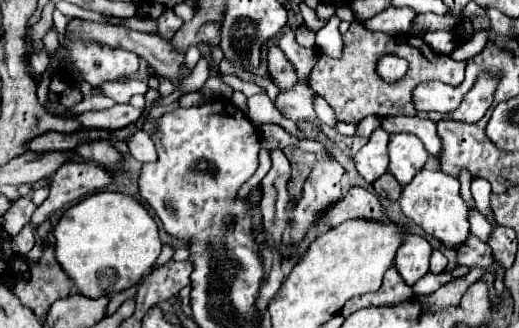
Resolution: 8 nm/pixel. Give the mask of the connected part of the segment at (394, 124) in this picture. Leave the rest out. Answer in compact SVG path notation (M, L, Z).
M395 116L395 118L383 118L381 128L389 134L397 134L397 132L415 134L425 144L425 148L429 152L429 158L424 168L428 170L438 168L437 154L441 150L441 142L437 138L435 124L431 120L423 120L423 118L417 118L417 116Z

